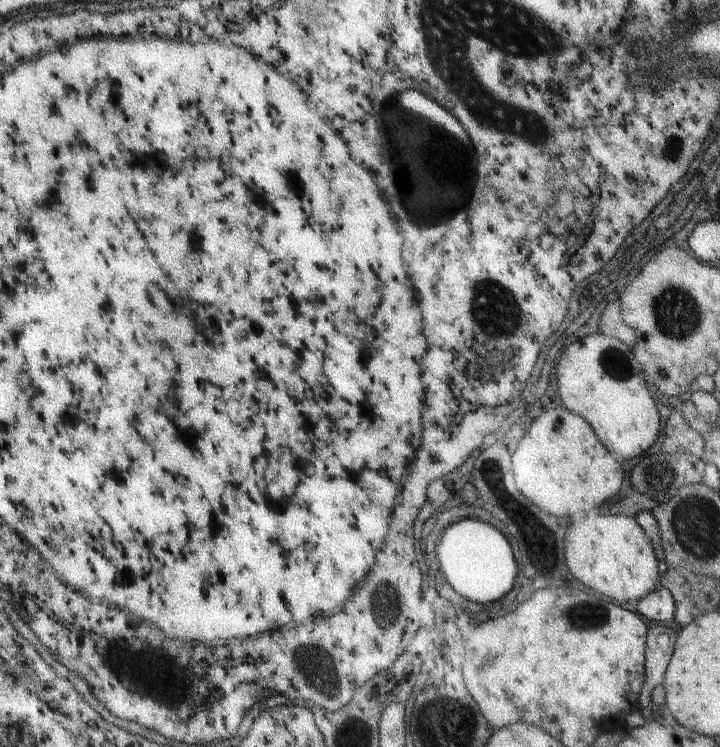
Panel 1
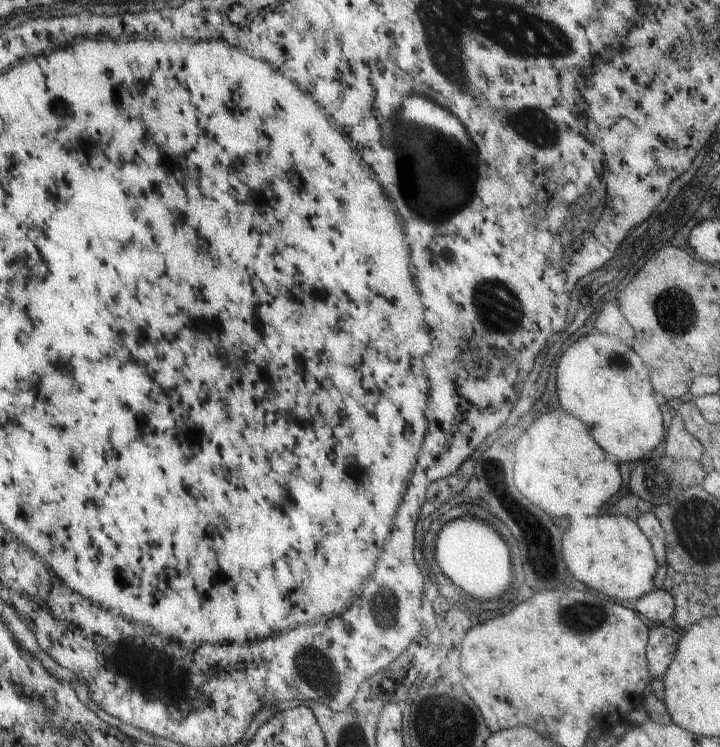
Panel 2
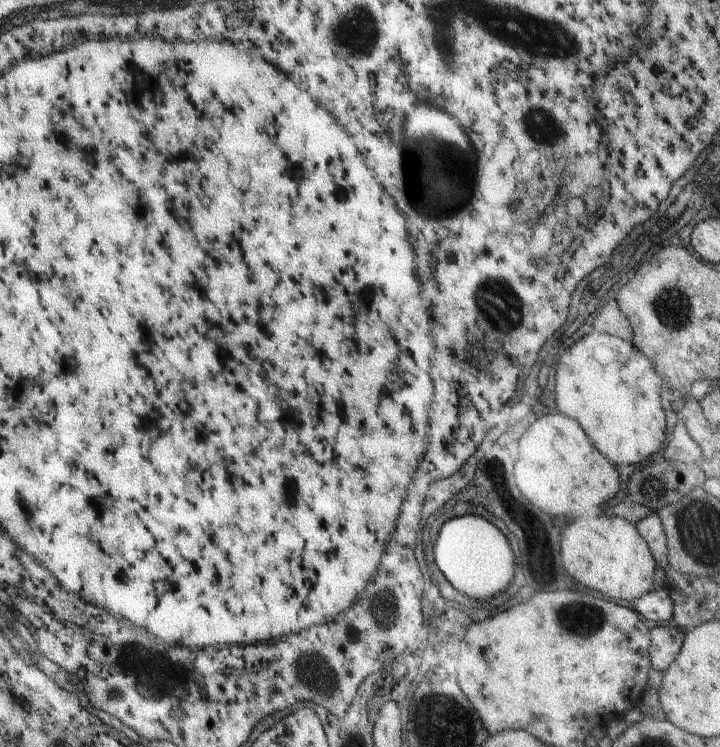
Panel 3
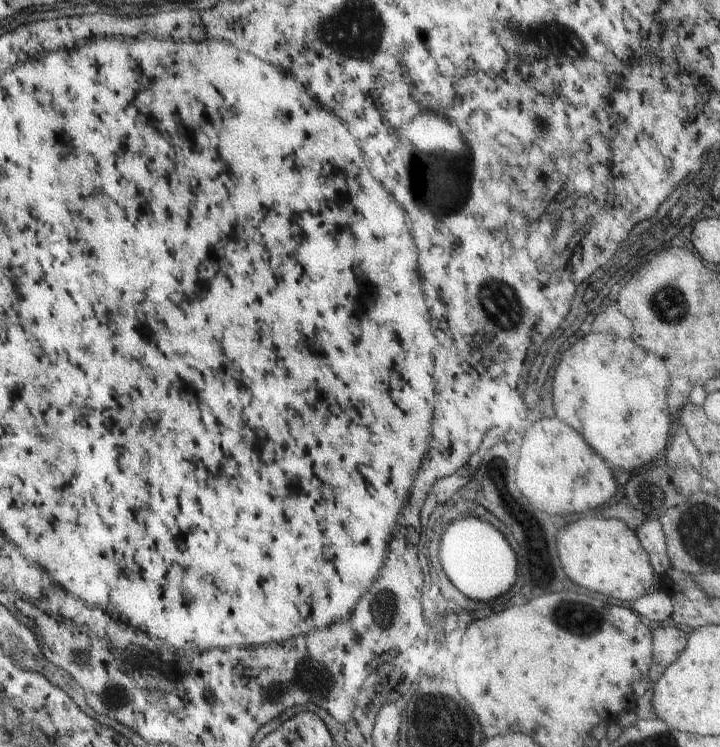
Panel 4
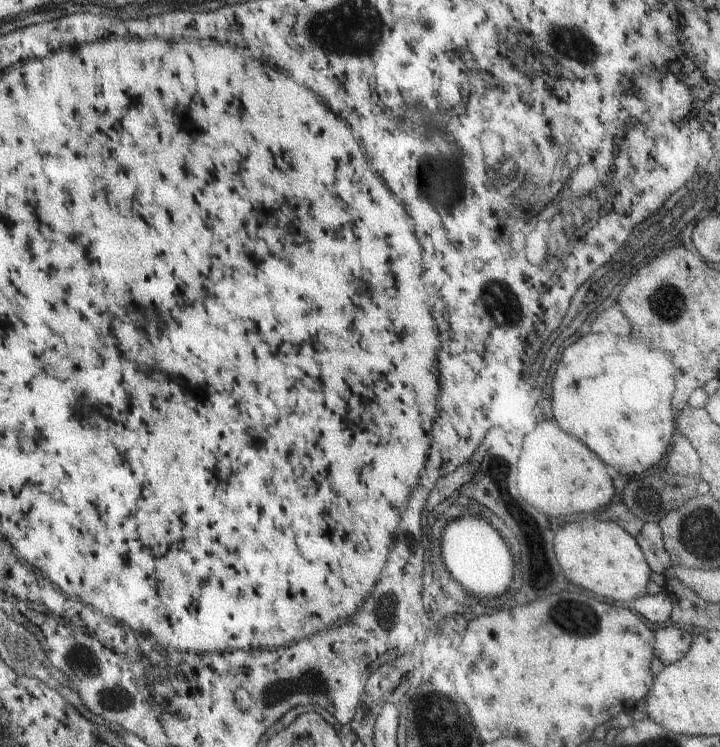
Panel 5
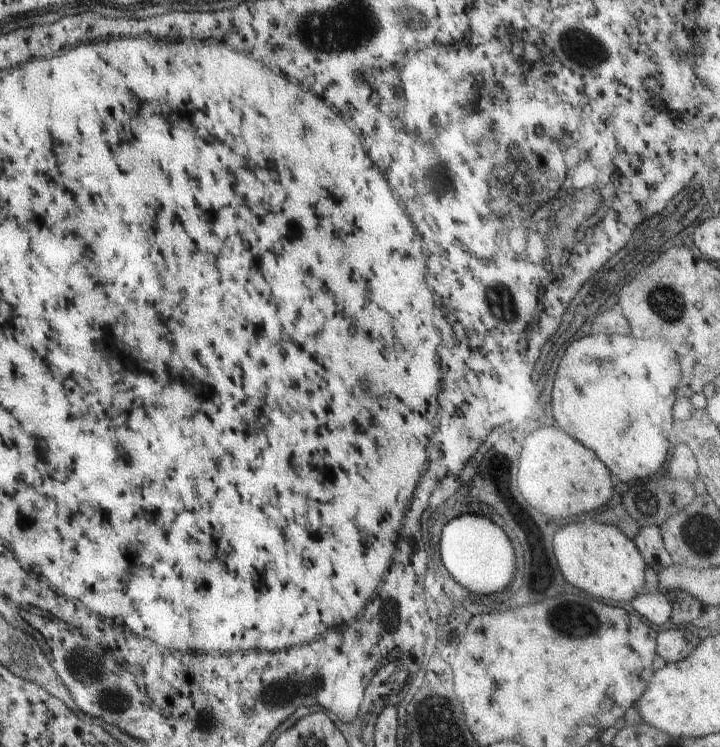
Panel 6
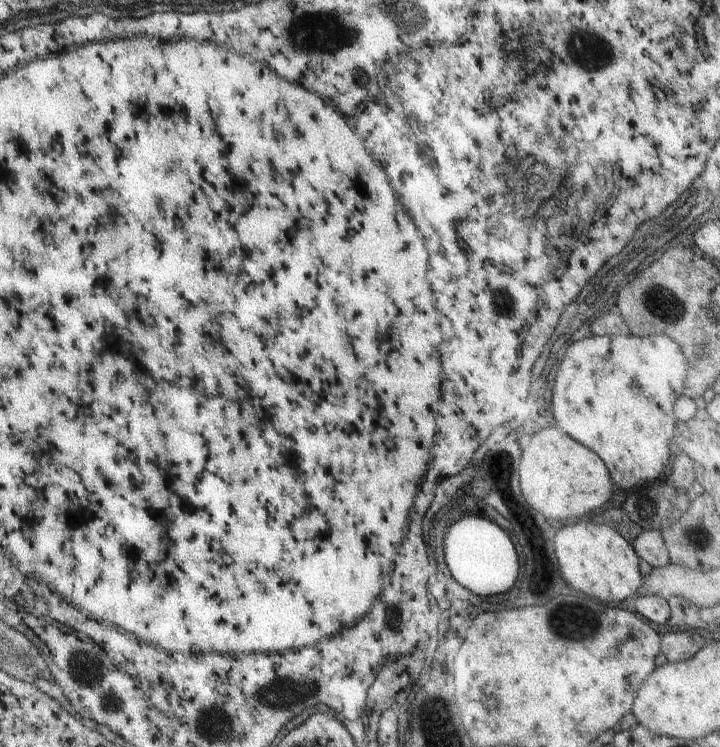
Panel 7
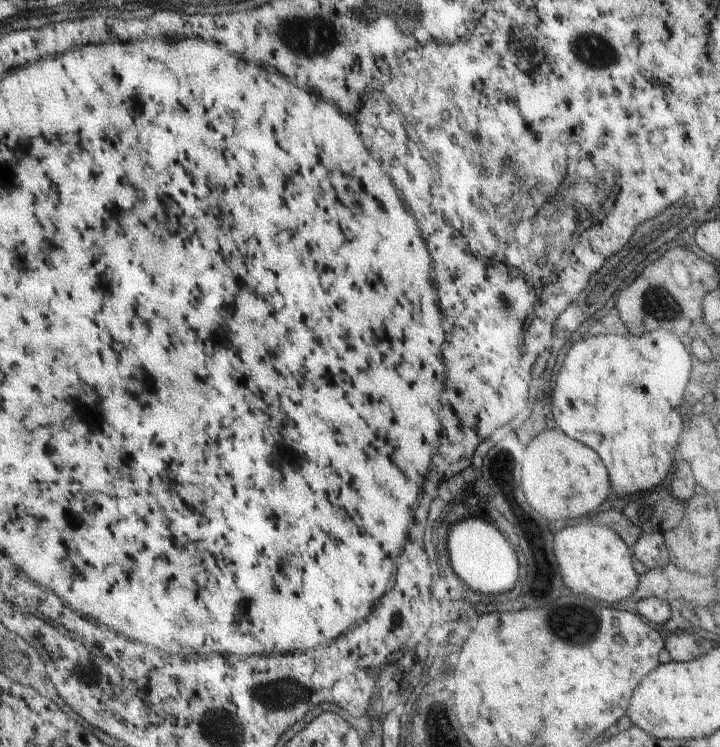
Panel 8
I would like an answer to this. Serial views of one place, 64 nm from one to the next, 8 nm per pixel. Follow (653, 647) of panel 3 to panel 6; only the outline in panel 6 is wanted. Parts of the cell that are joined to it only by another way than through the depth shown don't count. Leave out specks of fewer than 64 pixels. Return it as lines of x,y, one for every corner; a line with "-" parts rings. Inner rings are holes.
677,627
656,632
656,655
666,663
685,658
699,644
699,638
687,628

